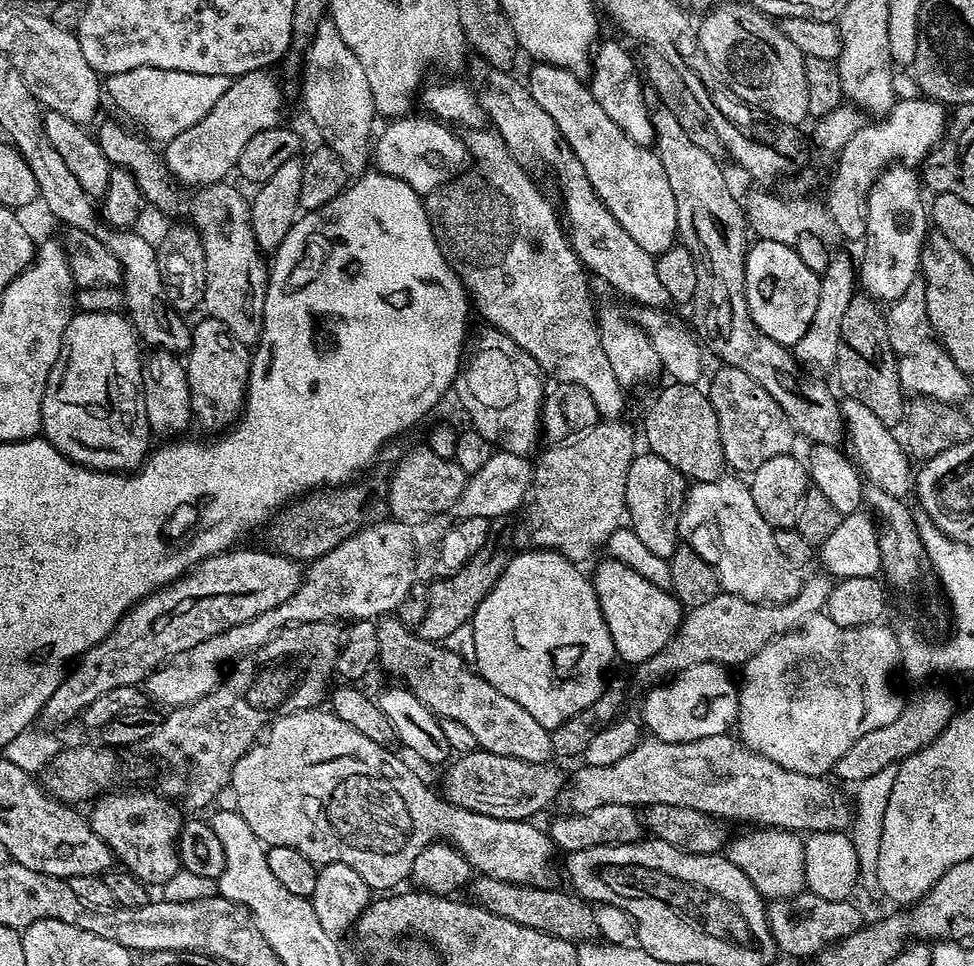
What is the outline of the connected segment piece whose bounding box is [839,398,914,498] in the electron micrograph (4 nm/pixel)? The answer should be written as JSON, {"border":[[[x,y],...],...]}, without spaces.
{"border":[[[847,398],[839,401],[840,415],[846,429],[846,444],[850,455],[863,477],[873,486],[891,496],[907,497],[913,491],[914,464],[904,453],[904,447],[896,441],[896,433],[874,414],[874,410],[862,406],[862,402]]]}

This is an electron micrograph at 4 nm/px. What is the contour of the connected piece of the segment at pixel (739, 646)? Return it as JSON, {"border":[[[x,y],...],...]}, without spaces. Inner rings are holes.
{"border":[[[827,574],[803,577],[800,593],[785,604],[755,604],[741,596],[720,591],[710,602],[694,606],[683,613],[680,629],[670,642],[650,658],[635,665],[634,672],[644,686],[651,686],[667,681],[677,672],[702,662],[714,662],[725,666],[743,666],[762,646],[777,640],[782,634],[794,630],[806,618],[817,615],[827,605],[832,589],[833,577]]]}

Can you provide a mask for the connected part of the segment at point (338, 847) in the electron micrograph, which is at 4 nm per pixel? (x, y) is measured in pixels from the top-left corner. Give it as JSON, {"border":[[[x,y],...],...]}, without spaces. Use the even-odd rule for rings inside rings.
{"border":[[[317,706],[301,712],[291,712],[285,716],[275,717],[272,723],[263,729],[262,735],[264,737],[261,740],[259,737],[255,743],[249,746],[246,752],[238,758],[236,765],[232,767],[230,792],[236,795],[235,811],[239,812],[246,822],[246,826],[250,826],[250,830],[254,830],[254,834],[265,846],[290,846],[294,850],[298,850],[298,854],[306,854],[306,858],[310,858],[310,862],[317,866],[345,864],[350,866],[350,870],[355,870],[361,876],[362,882],[366,882],[369,888],[396,890],[403,885],[400,884],[403,880],[407,881],[411,877],[414,858],[418,858],[418,854],[422,854],[422,850],[426,850],[426,846],[433,842],[447,842],[464,855],[468,865],[479,875],[493,876],[502,882],[510,882],[511,884],[528,884],[531,888],[553,887],[555,880],[552,879],[556,876],[555,870],[552,869],[554,845],[543,827],[535,828],[535,823],[526,820],[490,818],[490,814],[478,814],[474,810],[459,808],[457,804],[452,804],[449,800],[444,799],[437,789],[435,792],[402,757],[395,756],[391,752],[393,750],[391,747],[378,742],[370,742],[370,738],[358,734],[358,730],[354,730],[354,726],[346,726],[346,722],[342,722],[342,718],[338,718],[330,710],[324,709],[323,712],[322,709],[323,707]]]}

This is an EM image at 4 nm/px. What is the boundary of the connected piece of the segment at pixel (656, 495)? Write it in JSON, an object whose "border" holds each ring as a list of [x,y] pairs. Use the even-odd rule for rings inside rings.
{"border":[[[647,450],[633,456],[624,479],[624,506],[627,519],[632,519],[632,532],[638,534],[638,542],[642,542],[642,546],[646,546],[650,554],[658,554],[665,558],[671,558],[675,554],[685,495],[686,477],[678,470],[674,470],[670,462],[665,462]]]}

